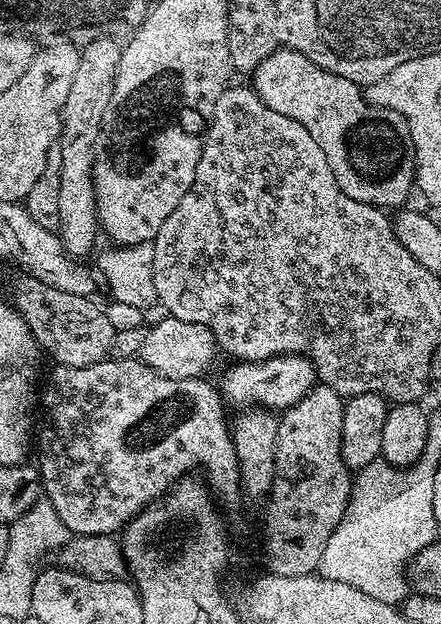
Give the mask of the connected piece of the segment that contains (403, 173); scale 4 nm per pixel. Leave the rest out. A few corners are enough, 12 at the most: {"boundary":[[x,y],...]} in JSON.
{"boundary":[[296,50],[251,71],[338,188],[400,208],[416,153],[398,112]]}

